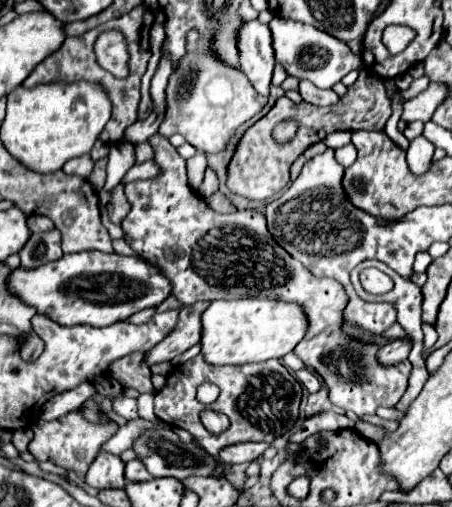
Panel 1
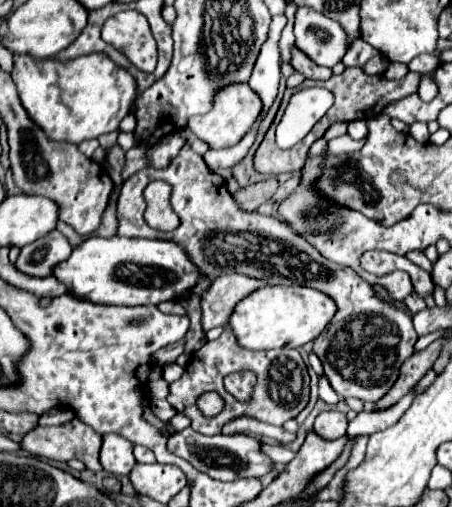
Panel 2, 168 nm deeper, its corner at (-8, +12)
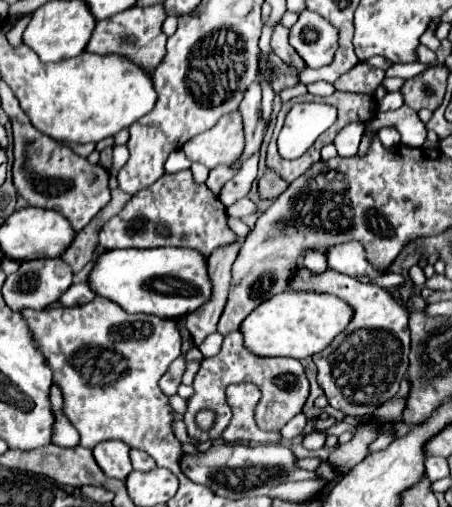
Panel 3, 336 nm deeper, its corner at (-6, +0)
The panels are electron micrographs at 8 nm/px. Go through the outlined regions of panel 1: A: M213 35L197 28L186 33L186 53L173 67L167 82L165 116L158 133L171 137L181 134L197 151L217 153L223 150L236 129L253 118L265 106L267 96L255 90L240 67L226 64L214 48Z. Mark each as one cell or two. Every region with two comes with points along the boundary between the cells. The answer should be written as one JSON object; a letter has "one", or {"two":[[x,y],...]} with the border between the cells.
{"A":"one"}

